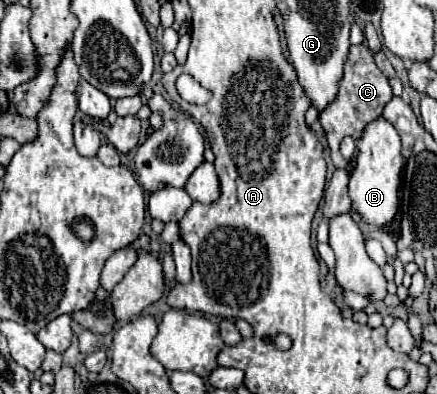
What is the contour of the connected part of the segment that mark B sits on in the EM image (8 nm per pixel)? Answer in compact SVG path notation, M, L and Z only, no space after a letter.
M378 118L366 126L362 138L358 140L358 166L350 178L350 200L352 210L362 216L362 222L374 224L378 230L386 232L388 224L398 212L398 192L400 172L404 168L404 156L401 154L400 136L394 126Z

